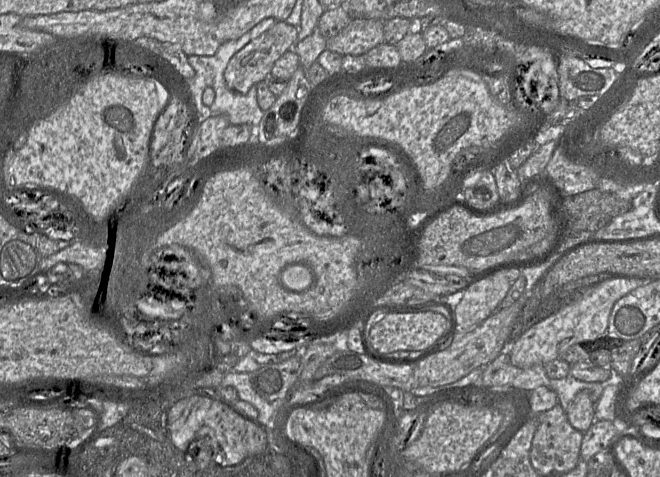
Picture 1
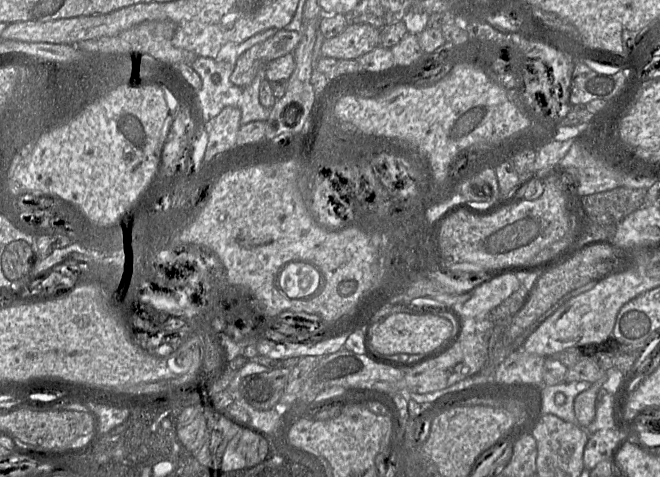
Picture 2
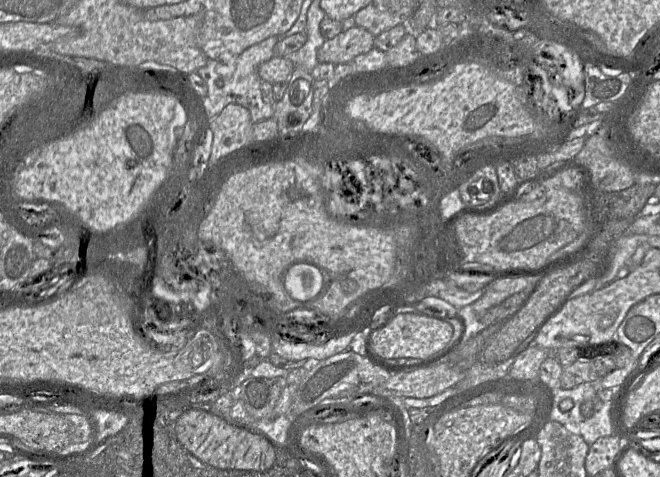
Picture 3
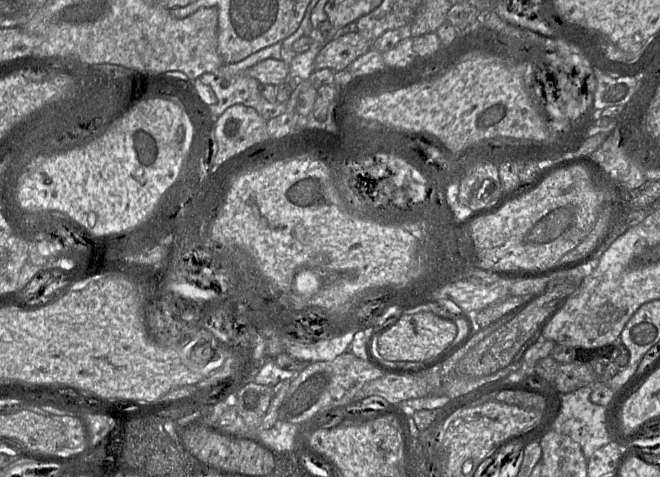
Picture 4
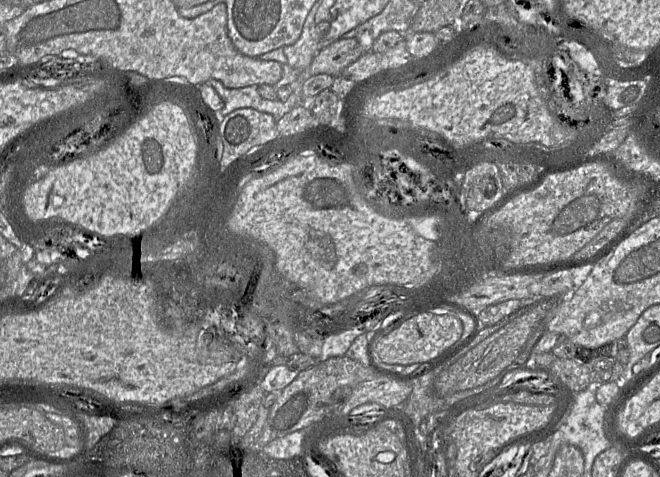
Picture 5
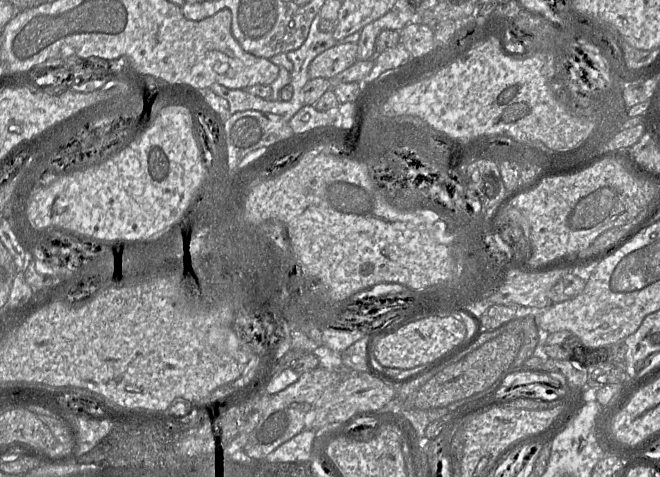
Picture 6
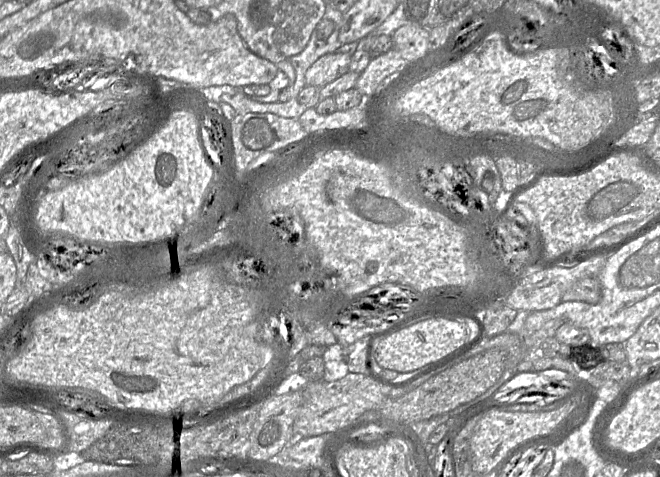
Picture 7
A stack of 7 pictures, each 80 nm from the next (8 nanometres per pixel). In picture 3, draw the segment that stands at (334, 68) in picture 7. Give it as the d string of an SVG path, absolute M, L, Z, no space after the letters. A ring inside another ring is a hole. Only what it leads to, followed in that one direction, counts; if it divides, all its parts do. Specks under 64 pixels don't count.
M355 26L325 40L317 52L317 61L335 65L350 62L373 47L374 35L362 27Z

